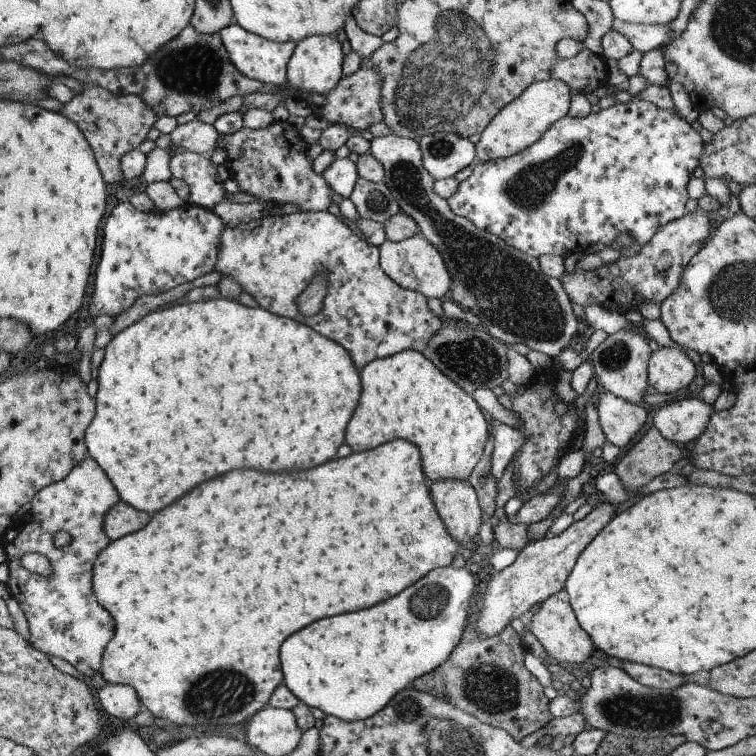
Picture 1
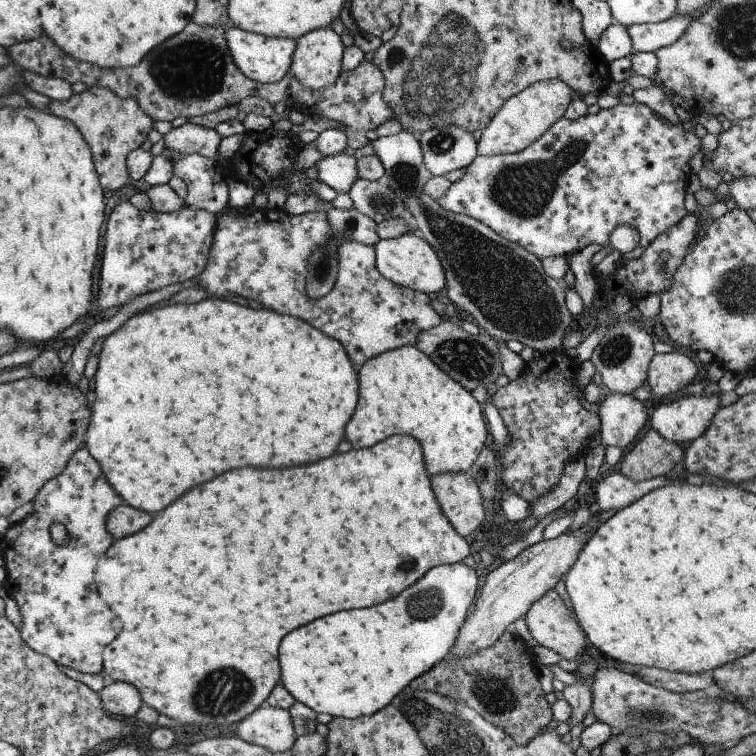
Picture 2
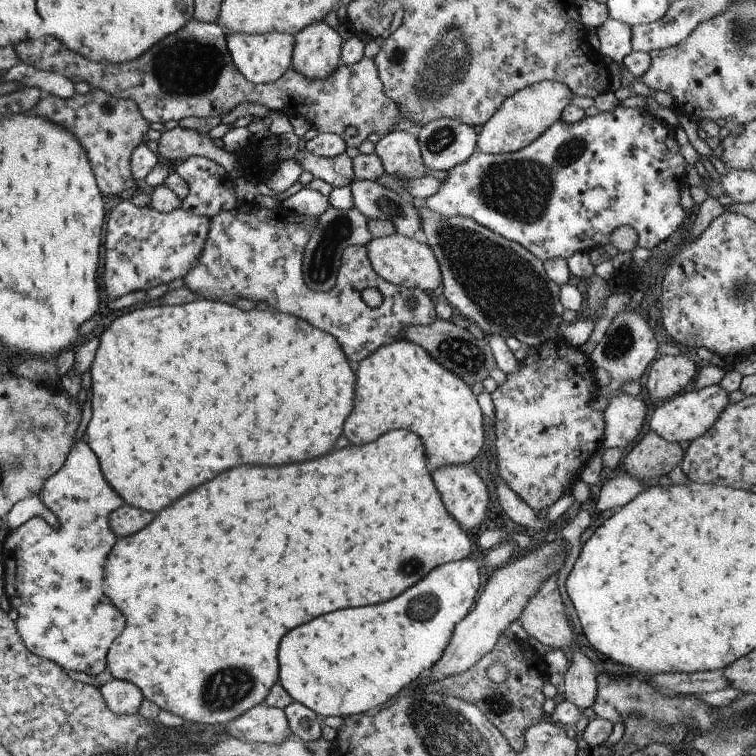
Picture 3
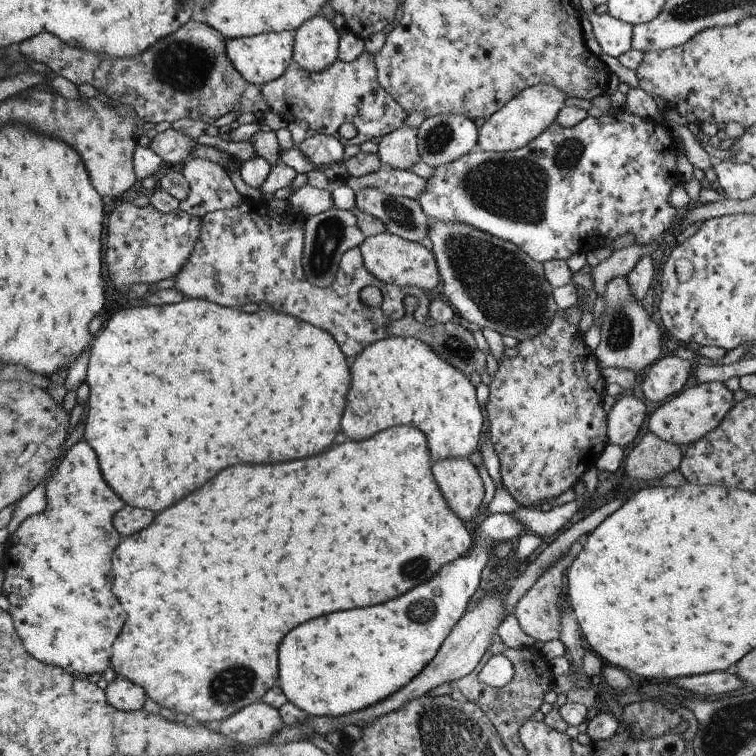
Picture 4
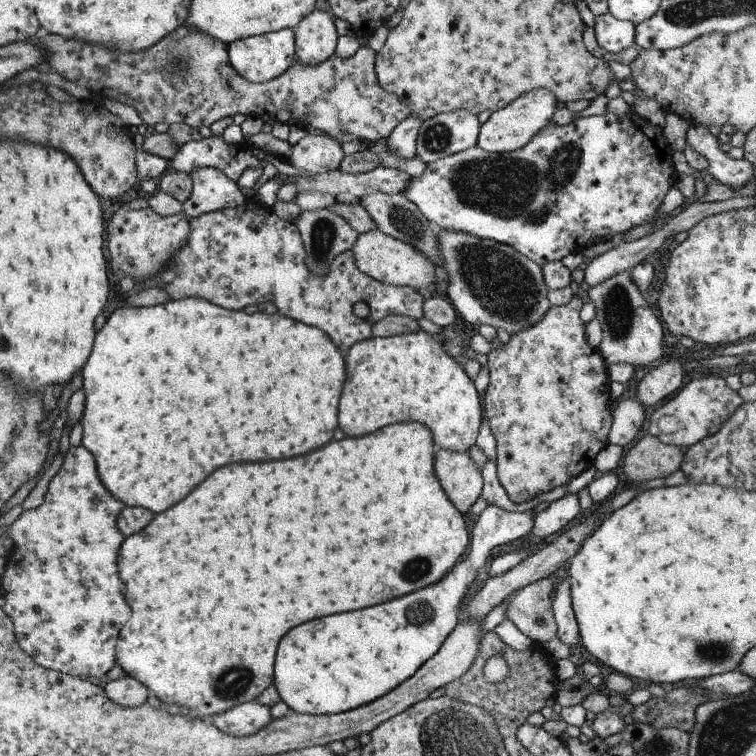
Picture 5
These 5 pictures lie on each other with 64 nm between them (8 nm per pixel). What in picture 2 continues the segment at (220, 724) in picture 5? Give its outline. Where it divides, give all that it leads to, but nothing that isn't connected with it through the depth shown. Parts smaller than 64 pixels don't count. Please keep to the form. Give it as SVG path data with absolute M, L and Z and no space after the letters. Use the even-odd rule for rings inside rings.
M265 703L235 724L235 734L271 754L289 750L296 739L287 709L270 707Z

